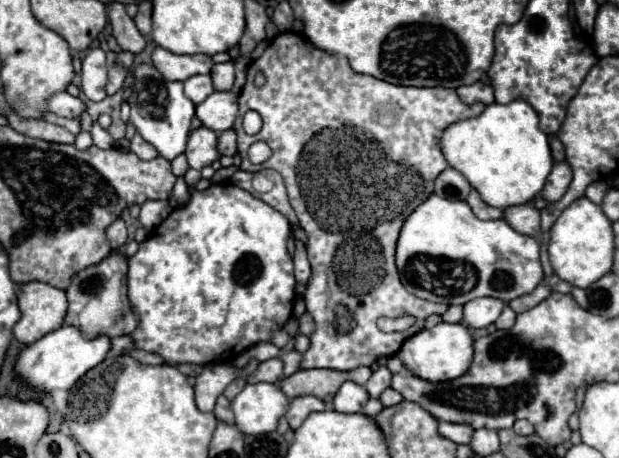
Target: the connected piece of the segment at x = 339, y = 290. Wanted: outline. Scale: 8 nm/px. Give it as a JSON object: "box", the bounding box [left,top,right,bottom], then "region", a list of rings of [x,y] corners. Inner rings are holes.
{"box":[234,31,484,371],"region":[[[286,31],[286,33],[280,33],[274,37],[274,41],[266,47],[266,51],[262,53],[262,57],[258,57],[256,61],[252,61],[248,65],[248,77],[246,77],[246,85],[240,93],[240,99],[238,99],[238,117],[236,117],[236,123],[234,123],[234,131],[238,135],[238,153],[242,157],[242,165],[240,169],[242,171],[256,171],[256,169],[274,169],[282,175],[284,179],[284,185],[288,189],[288,199],[290,199],[290,205],[292,209],[296,211],[298,219],[300,219],[300,225],[302,229],[306,231],[308,235],[308,261],[312,265],[312,275],[306,283],[306,291],[304,291],[304,301],[306,301],[306,311],[314,317],[314,331],[310,335],[310,347],[302,353],[302,363],[300,363],[300,369],[312,369],[312,367],[328,367],[328,369],[338,369],[338,371],[350,371],[350,369],[356,369],[356,367],[362,367],[362,365],[372,365],[380,355],[394,355],[400,345],[412,337],[414,333],[418,333],[420,329],[424,329],[424,321],[428,315],[442,315],[444,311],[448,309],[446,303],[440,303],[440,297],[434,295],[434,301],[430,299],[416,299],[416,295],[410,295],[404,285],[400,283],[400,277],[398,277],[398,271],[396,271],[396,265],[394,265],[394,251],[396,251],[396,241],[398,241],[398,235],[400,235],[400,227],[402,223],[406,221],[406,217],[424,201],[428,199],[428,195],[434,191],[434,179],[448,167],[442,151],[440,151],[440,135],[444,133],[444,129],[450,125],[450,123],[456,123],[460,119],[470,119],[470,117],[476,117],[484,111],[484,103],[472,103],[472,105],[466,105],[458,99],[456,91],[454,89],[448,89],[448,87],[404,87],[404,85],[392,85],[392,83],[384,83],[376,77],[370,77],[370,75],[360,75],[356,71],[352,71],[352,67],[348,65],[348,59],[344,59],[342,55],[332,55],[328,51],[320,51],[314,43],[310,43],[306,37],[298,35],[298,33],[292,33],[292,31]],[[256,71],[262,71],[264,77],[266,77],[266,83],[262,87],[254,87],[254,75]],[[246,111],[256,111],[260,117],[262,117],[262,129],[256,133],[256,135],[246,135],[244,129],[242,129],[242,117]],[[254,141],[264,141],[268,143],[268,147],[272,149],[272,157],[260,165],[252,165],[250,159],[248,159],[248,147],[254,143]],[[338,307],[346,307],[352,315],[356,317],[336,317],[336,309]],[[402,315],[412,315],[416,319],[416,323],[412,327],[408,327],[406,331],[394,331],[394,333],[384,333],[376,327],[376,321],[380,317],[402,317]]]}

